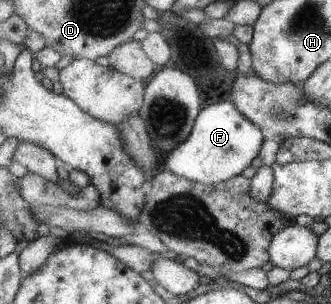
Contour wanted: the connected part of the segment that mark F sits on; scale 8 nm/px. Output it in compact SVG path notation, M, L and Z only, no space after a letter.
M232 99L209 105L197 117L194 131L172 153L162 156L162 168L190 181L222 184L243 174L258 157L266 133L250 121Z

